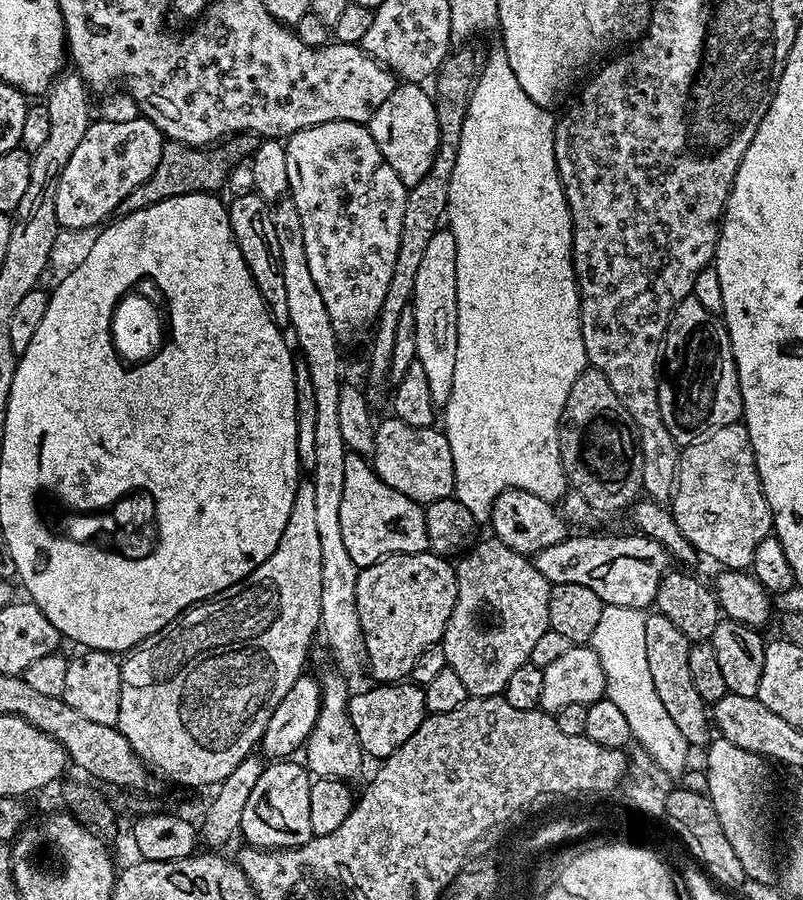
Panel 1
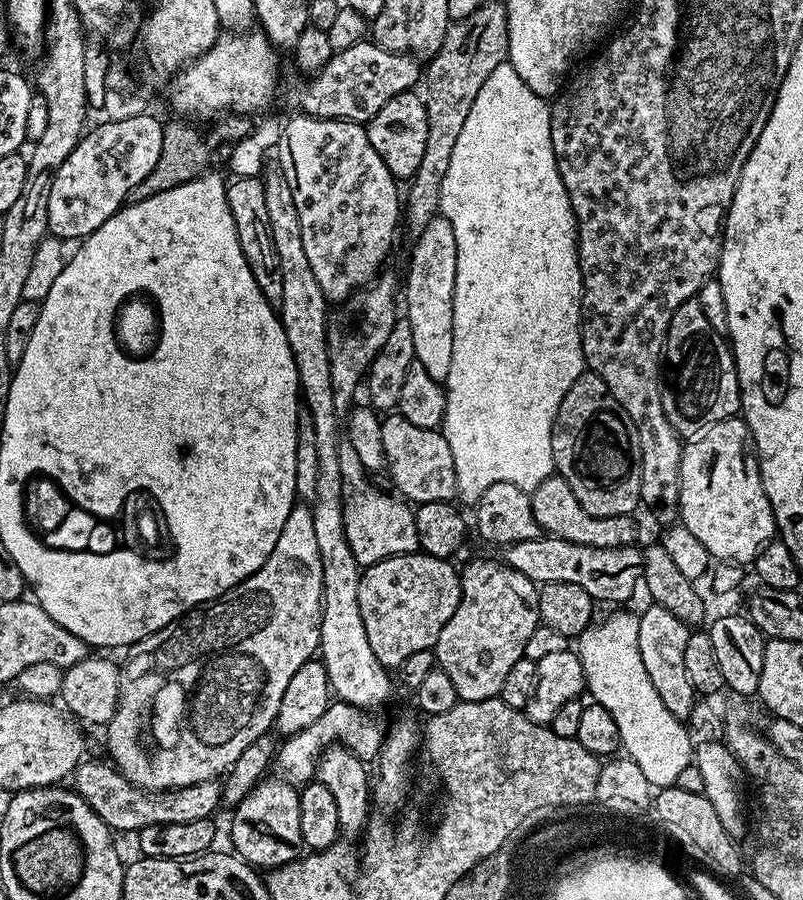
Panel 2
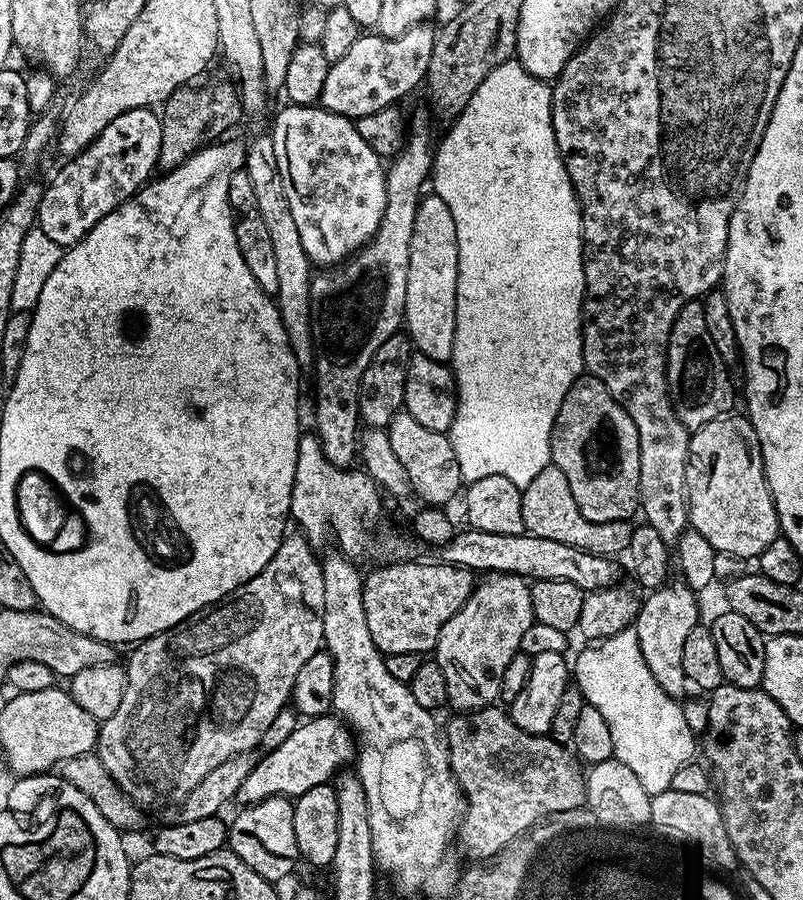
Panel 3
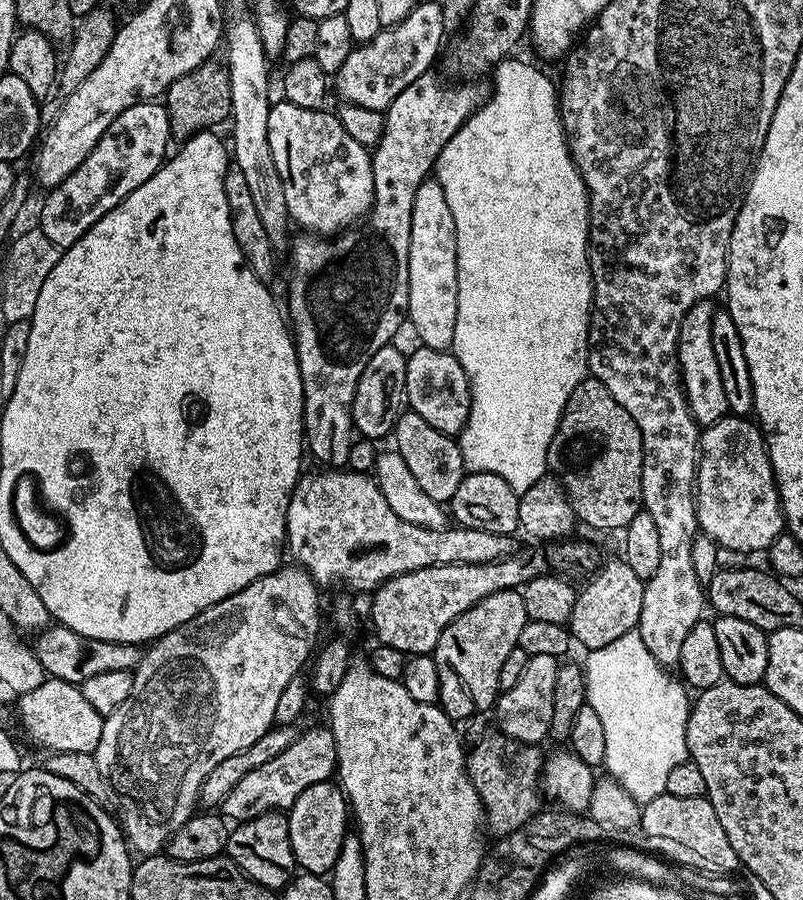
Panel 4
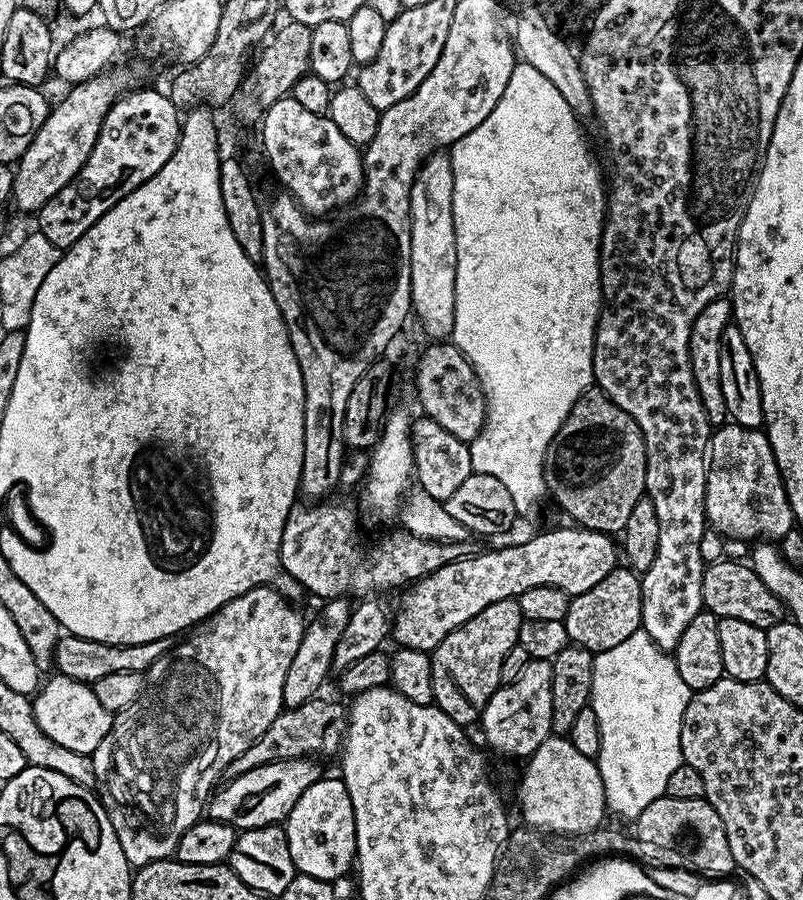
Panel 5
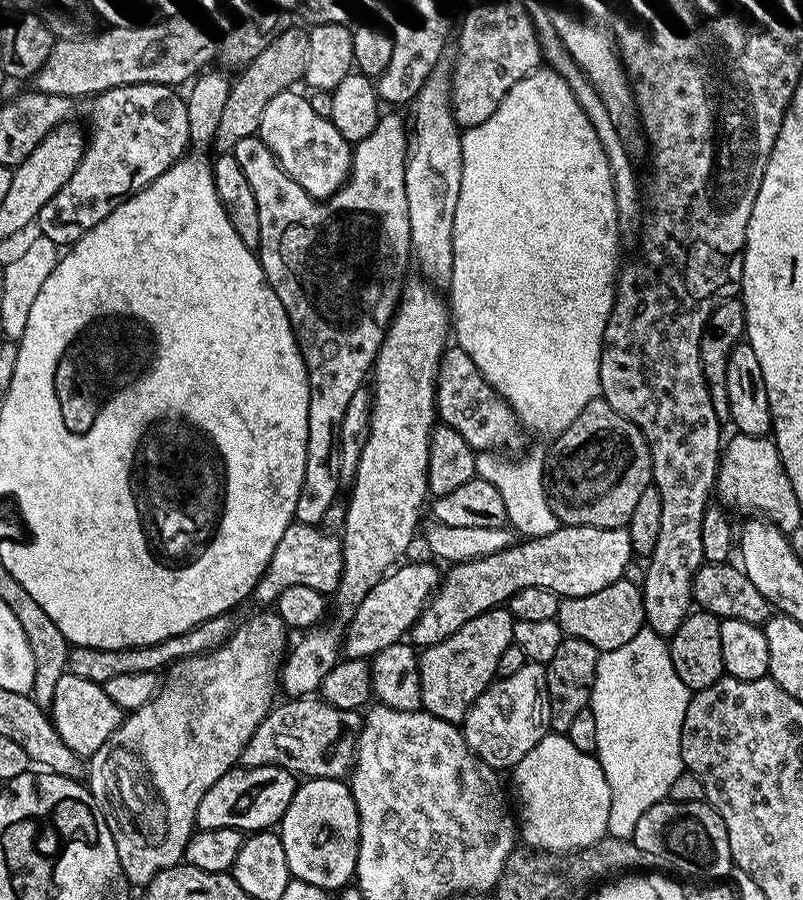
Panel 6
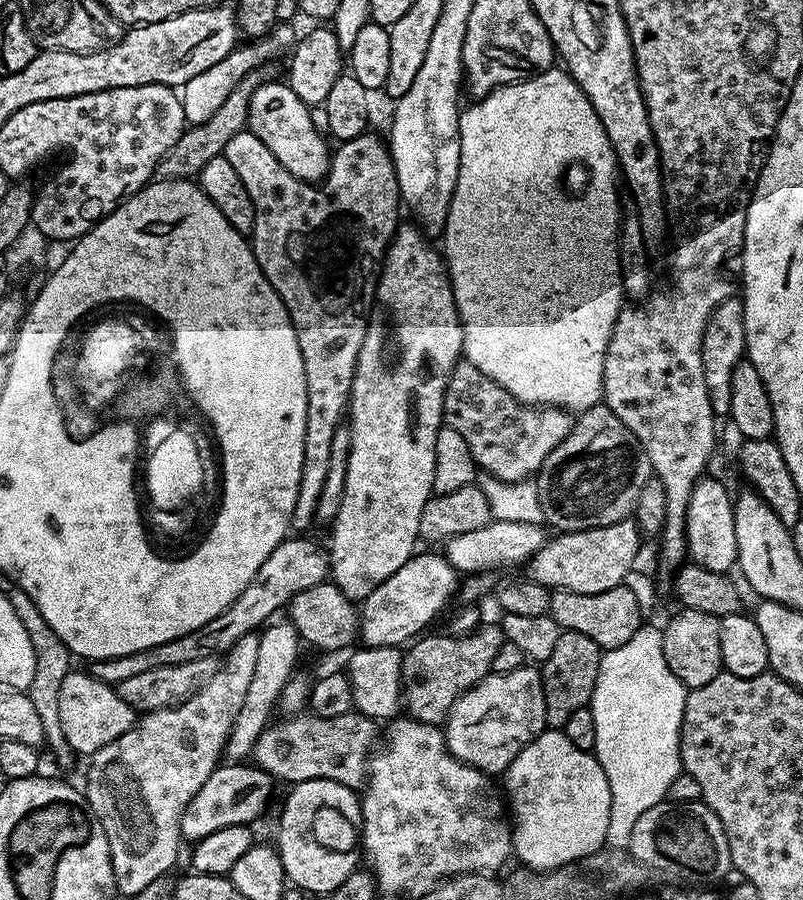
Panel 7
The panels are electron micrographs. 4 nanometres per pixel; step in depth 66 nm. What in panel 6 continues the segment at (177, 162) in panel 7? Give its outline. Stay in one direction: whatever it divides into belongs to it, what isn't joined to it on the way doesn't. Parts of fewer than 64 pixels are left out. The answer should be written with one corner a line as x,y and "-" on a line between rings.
285,27
277,31
272,41
244,68
239,69
237,80
231,81
226,106
222,106
222,114
218,118
218,130
214,137
215,151
220,154
231,153
242,142
242,138
250,138
260,131
262,110
266,110
266,102
274,98
274,94
289,91
296,83
301,83
306,60
307,31
299,32
296,28

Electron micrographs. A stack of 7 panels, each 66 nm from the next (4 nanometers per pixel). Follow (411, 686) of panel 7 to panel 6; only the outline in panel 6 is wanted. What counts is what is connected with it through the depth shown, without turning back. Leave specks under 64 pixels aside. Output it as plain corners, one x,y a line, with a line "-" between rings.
507,607
492,608
419,653
422,704
431,716
463,721
469,707
497,679
498,658
513,644
513,623
514,617

